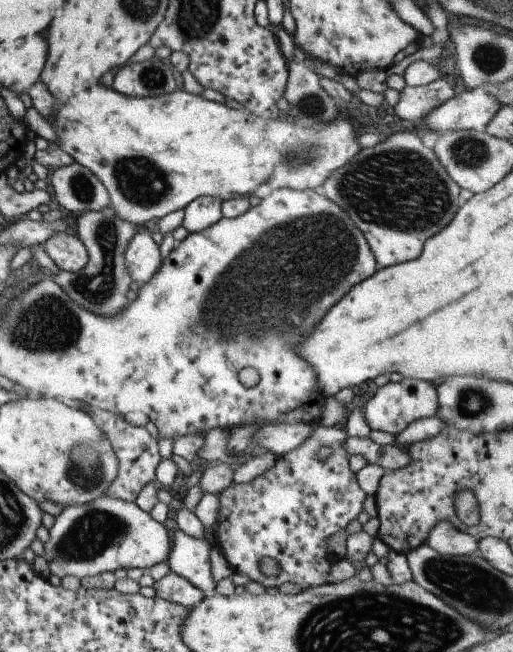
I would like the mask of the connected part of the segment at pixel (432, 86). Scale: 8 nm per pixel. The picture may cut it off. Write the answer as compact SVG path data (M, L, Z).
M442 76L424 85L401 86L398 100L392 108L401 121L420 126L427 113L449 100L456 91L449 79Z

